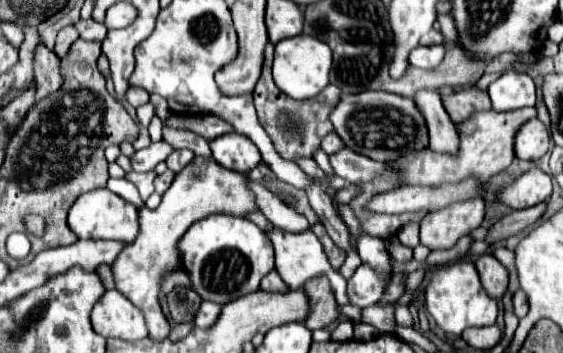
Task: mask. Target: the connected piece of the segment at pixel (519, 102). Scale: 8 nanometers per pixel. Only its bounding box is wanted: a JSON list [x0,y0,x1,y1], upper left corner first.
[489,73,535,111]

